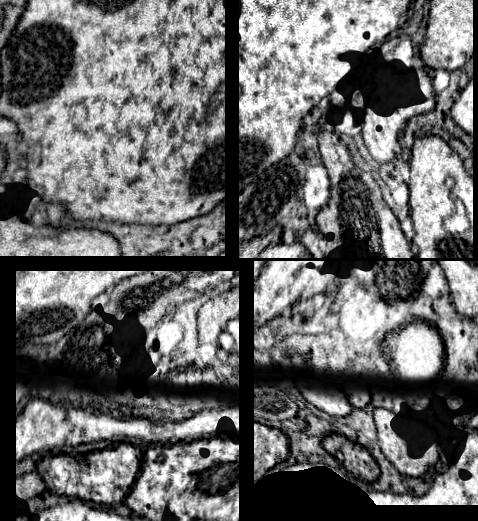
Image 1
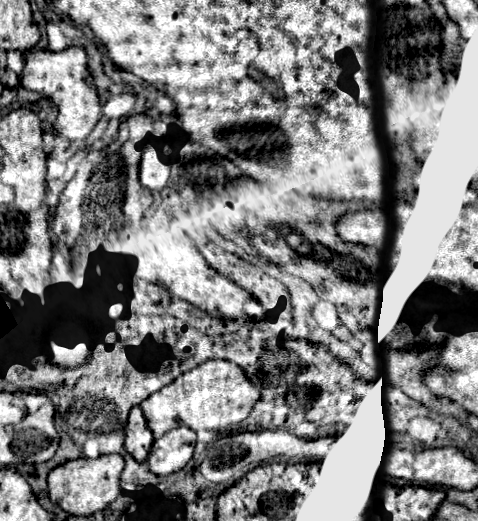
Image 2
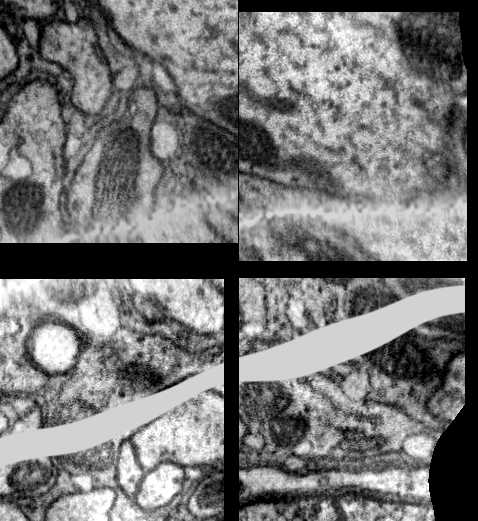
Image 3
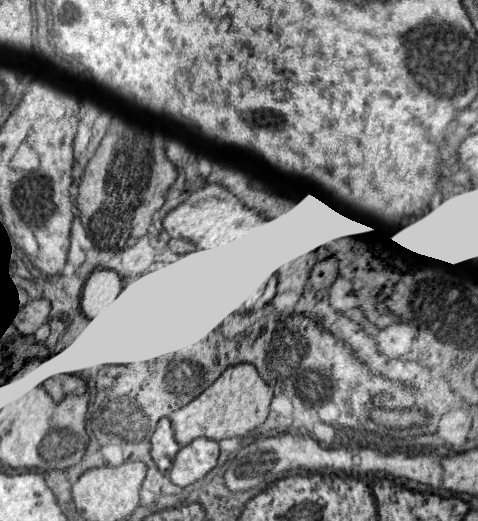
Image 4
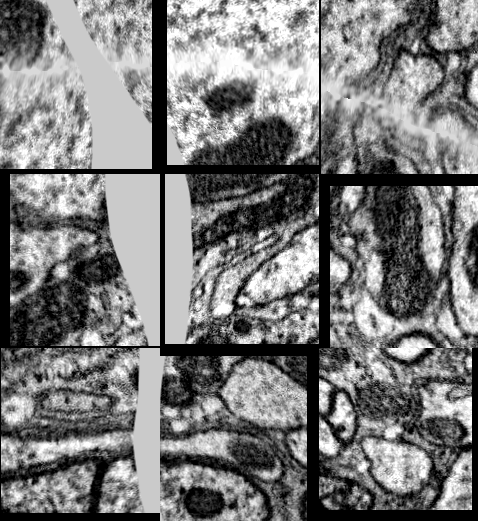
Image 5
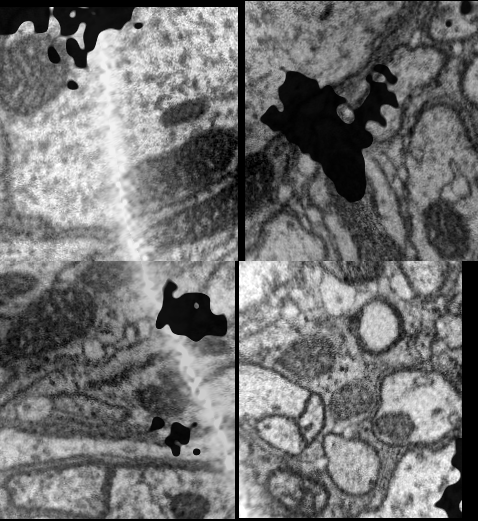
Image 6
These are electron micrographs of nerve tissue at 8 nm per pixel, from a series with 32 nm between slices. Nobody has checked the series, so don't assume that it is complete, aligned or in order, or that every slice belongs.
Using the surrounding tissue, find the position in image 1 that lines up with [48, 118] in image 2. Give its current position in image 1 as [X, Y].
[404, 141]

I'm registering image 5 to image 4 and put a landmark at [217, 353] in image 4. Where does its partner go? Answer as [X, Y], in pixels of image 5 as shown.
[292, 332]

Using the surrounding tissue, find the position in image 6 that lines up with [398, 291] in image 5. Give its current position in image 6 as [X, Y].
[353, 261]

